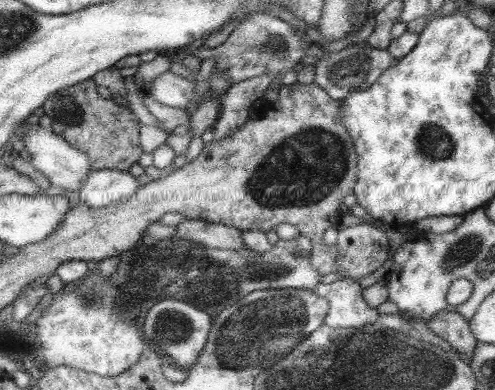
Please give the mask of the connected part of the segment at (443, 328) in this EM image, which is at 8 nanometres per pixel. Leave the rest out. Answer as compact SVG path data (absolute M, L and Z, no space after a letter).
M439 311L425 321L427 330L442 338L457 354L463 353L465 357L471 356L475 349L476 340L473 338L466 319L457 313Z

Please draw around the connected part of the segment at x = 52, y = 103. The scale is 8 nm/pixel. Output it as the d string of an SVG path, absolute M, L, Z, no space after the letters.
M91 77L55 91L40 106L50 119L50 130L63 138L72 148L83 152L93 170L127 171L142 154L138 146L138 120L127 106L102 99Z

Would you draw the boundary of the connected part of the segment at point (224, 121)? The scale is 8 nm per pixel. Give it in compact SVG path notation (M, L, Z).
M267 73L253 77L238 83L230 84L229 88L223 94L219 95L218 116L211 126L213 139L222 139L232 134L237 128L241 127L247 120L247 109L254 100L259 99L267 86L271 84L273 76Z

